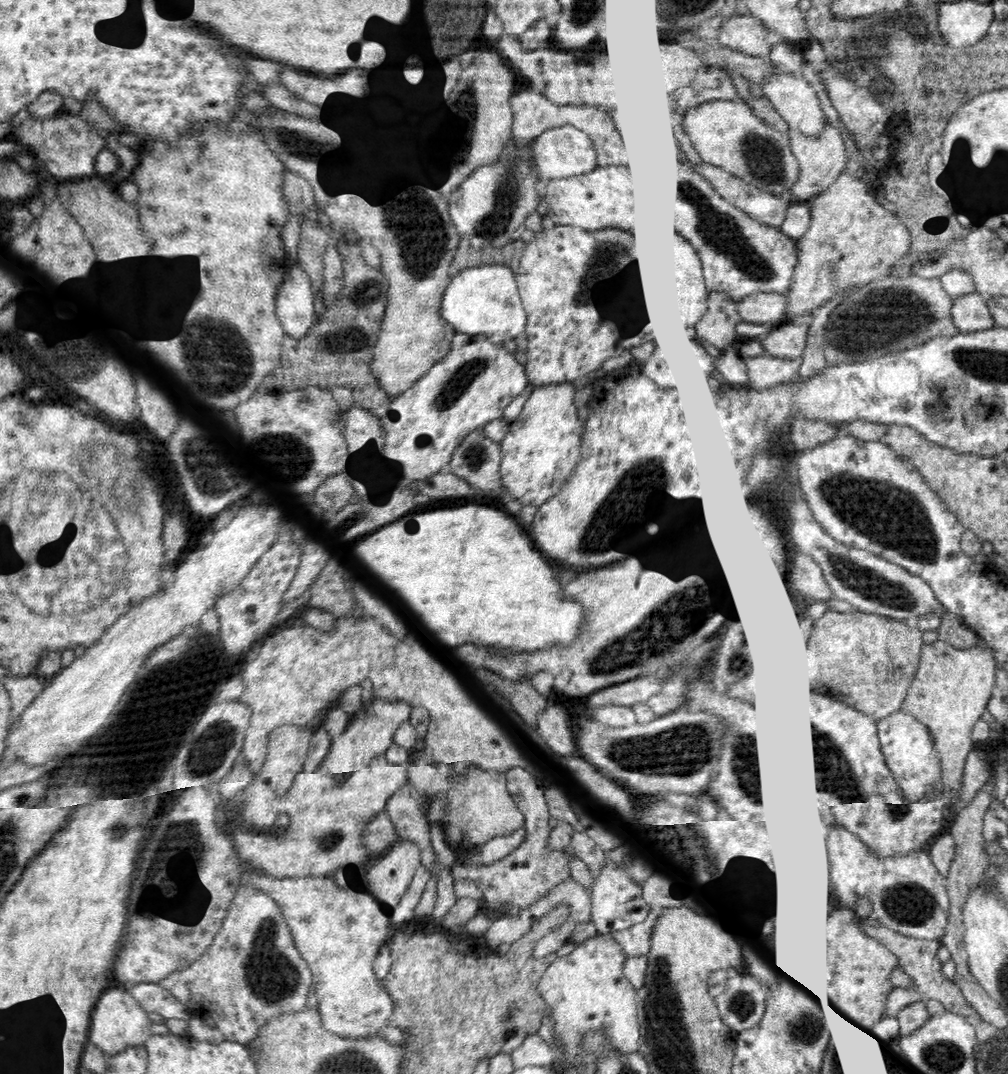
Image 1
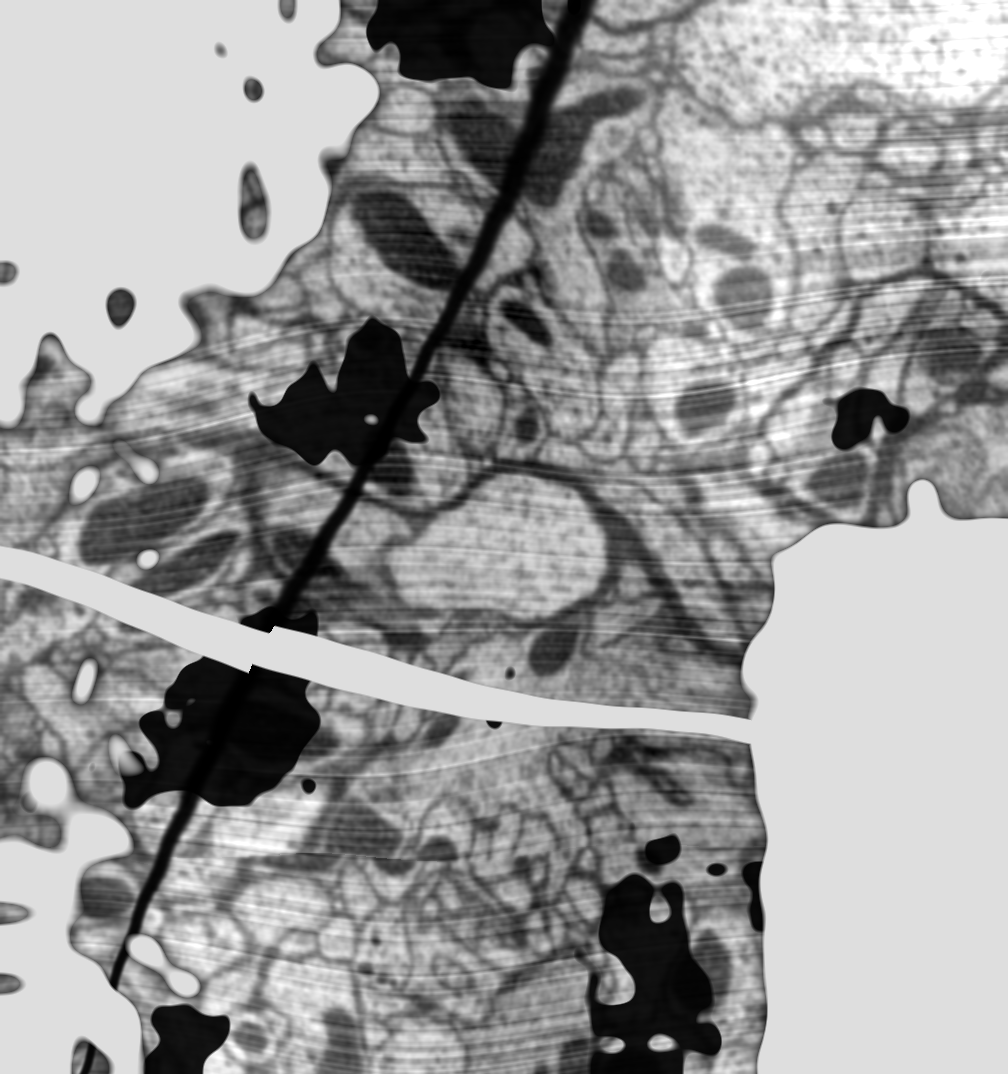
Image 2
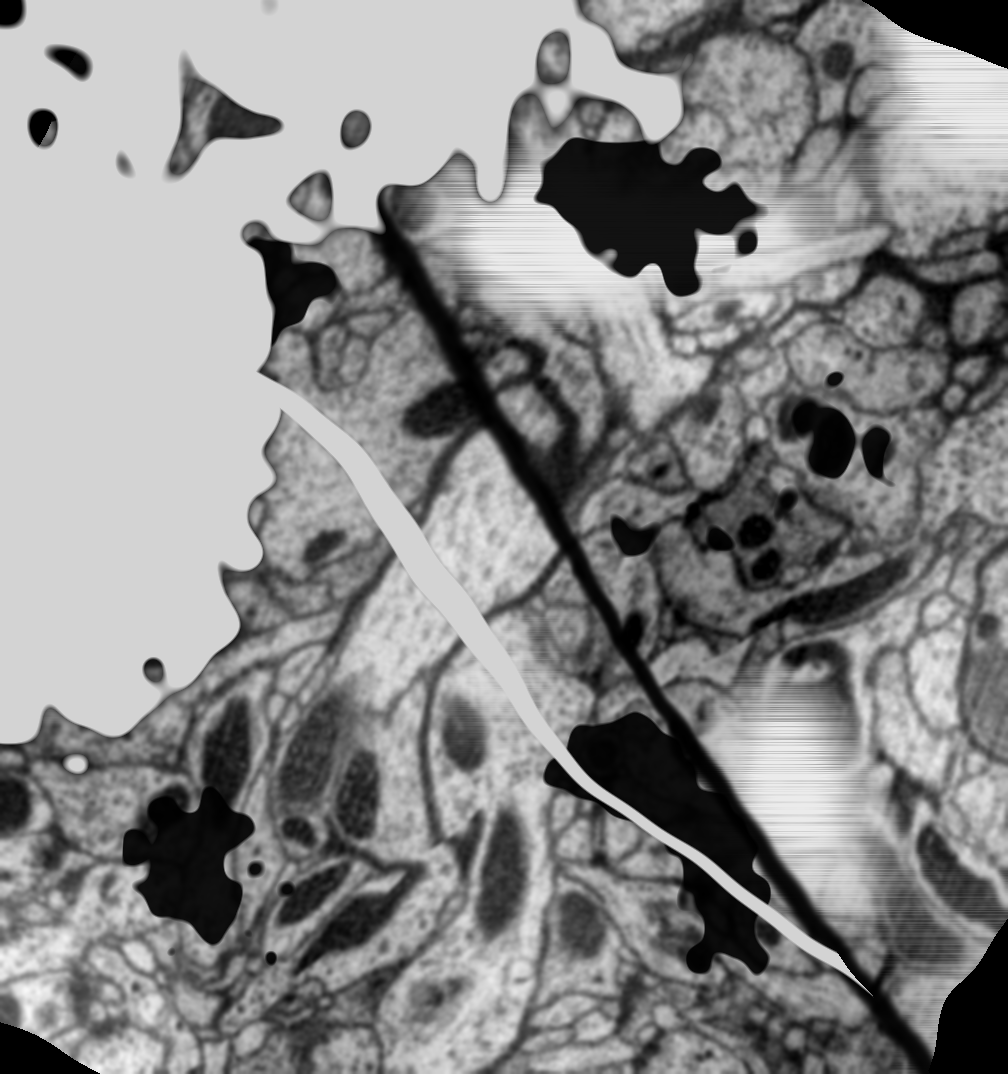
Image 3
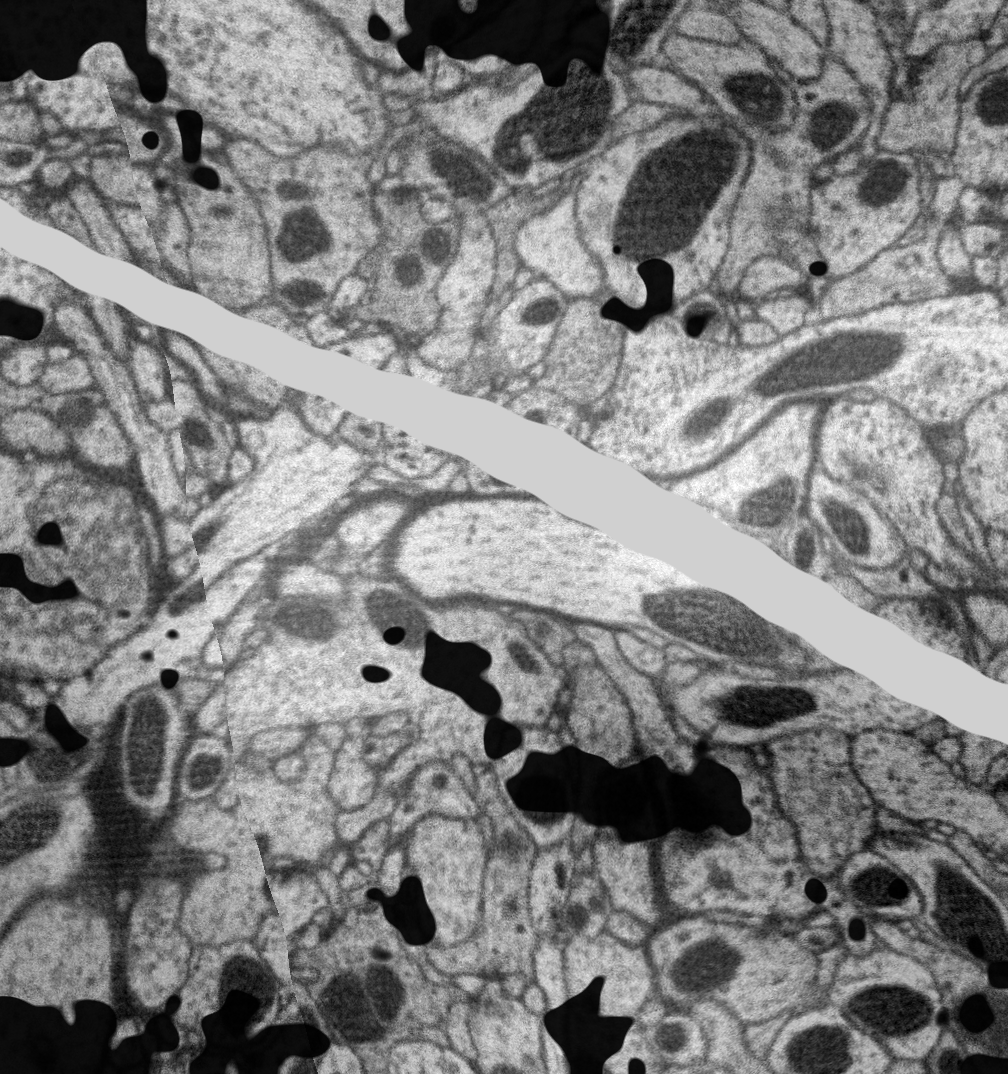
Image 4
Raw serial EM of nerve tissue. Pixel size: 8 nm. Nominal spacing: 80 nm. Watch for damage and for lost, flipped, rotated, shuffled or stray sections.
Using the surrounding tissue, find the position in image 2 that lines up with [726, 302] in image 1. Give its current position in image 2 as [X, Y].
[311, 284]

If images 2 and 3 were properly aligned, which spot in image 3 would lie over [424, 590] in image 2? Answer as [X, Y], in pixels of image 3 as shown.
[381, 627]

